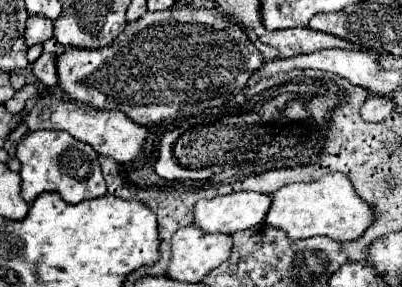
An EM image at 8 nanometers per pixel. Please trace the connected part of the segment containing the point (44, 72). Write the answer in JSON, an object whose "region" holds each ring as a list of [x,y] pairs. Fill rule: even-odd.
{"region":[[[41,54],[33,62],[33,74],[45,86],[55,86],[57,84],[57,76],[55,76],[55,54]]]}

